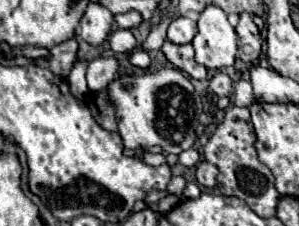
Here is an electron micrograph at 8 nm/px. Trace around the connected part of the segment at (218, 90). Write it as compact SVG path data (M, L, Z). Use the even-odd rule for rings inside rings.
M218 71L218 73L214 73L212 79L210 79L210 89L212 89L218 97L230 95L230 93L232 93L232 81L230 81L230 77L228 77L226 73Z

